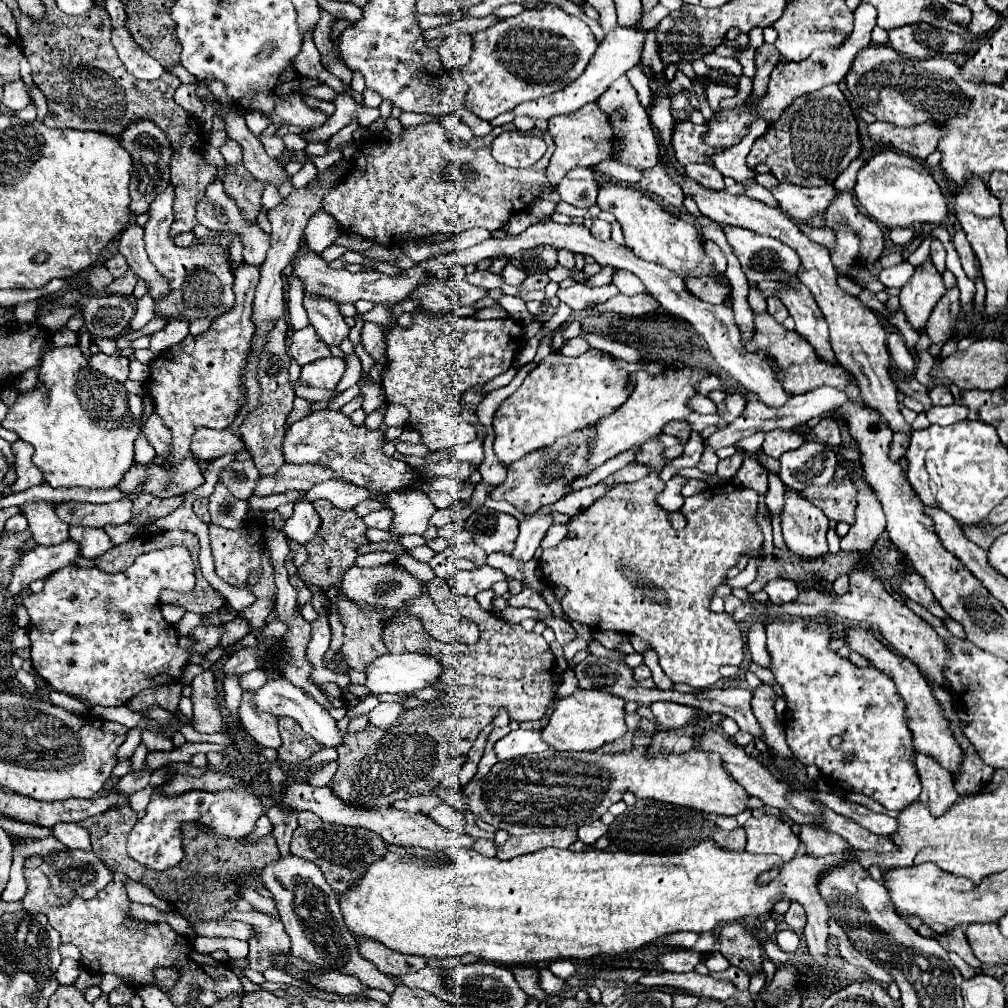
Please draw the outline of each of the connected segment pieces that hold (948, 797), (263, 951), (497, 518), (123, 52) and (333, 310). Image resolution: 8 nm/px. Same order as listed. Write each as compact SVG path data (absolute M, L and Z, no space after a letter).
M916 754L916 768L922 780L922 794L918 802L928 806L930 814L938 818L944 812L948 812L958 800L958 792L954 790L952 776L948 770L940 768L940 764L936 764L932 758L922 754Z
M252 908L248 912L238 912L238 910L232 909L226 912L226 917L248 922L254 928L254 936L250 940L250 954L248 954L250 968L264 972L266 968L274 966L274 962L270 958L272 954L276 954L276 952L288 954L290 940L288 940L288 934L284 932L284 924L280 924L278 918L264 914L258 908Z
M482 506L480 510L470 514L470 518L466 520L466 530L472 536L472 542L486 554L510 554L518 536L518 520L512 514L494 512Z
M128 28L112 30L112 44L126 70L132 72L135 78L151 81L158 79L165 72L156 59L134 44Z
M304 296L304 308L308 312L310 324L314 326L318 338L328 346L340 346L342 340L348 336L348 326L338 310L338 304L332 304L332 300L320 300L312 296Z

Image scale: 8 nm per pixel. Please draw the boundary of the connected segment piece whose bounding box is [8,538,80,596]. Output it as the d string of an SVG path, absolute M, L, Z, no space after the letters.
M66 540L64 544L52 546L52 548L32 548L28 550L20 564L14 568L14 576L8 586L8 596L18 594L24 590L30 582L46 578L50 572L56 572L64 566L74 564L74 560L80 556L80 544L76 540Z

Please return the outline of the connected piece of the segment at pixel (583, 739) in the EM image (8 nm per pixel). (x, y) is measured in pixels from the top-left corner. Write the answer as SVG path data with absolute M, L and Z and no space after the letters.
M578 690L576 694L558 700L548 726L542 730L542 740L554 750L598 750L604 744L612 744L628 732L624 704L624 700L612 694Z

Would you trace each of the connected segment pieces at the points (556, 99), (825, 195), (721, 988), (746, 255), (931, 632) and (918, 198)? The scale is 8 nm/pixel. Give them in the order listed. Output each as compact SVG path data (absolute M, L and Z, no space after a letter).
M616 26L614 32L606 34L606 38L600 42L596 54L592 56L592 60L590 60L588 68L584 70L584 76L580 76L580 80L574 80L572 84L568 84L568 88L562 88L560 92L556 92L552 96L518 104L512 110L512 114L514 116L528 116L528 118L534 118L534 120L540 120L540 118L550 120L554 116L570 116L576 110L580 110L582 106L596 102L608 90L608 86L616 78L620 78L628 68L632 68L634 64L640 62L640 44L642 44L642 38L644 36L638 30L626 30L626 28Z
M780 184L772 190L774 198L780 202L784 210L788 210L794 218L804 220L812 226L824 226L822 212L828 202L836 196L834 186L796 186L796 184Z
M652 972L642 976L638 982L644 986L672 986L688 994L704 996L718 1002L724 1002L736 994L736 986L730 980L716 980L712 976L700 976L696 972L688 972L688 974Z
M726 226L724 232L726 232L726 238L728 238L728 244L734 248L734 254L738 256L738 260L742 264L742 270L744 270L748 282L758 284L758 282L764 282L764 280L790 280L792 276L798 274L802 260L784 242L780 242L772 236L756 234L756 232L746 230L746 228L738 228L738 226Z
M860 568L856 572L850 574L850 592L838 598L832 598L828 594L823 594L820 590L809 588L800 592L800 598L794 600L792 604L782 604L782 606L770 606L766 610L766 614L770 616L798 616L798 618L832 618L832 616L840 616L844 620L852 620L852 622L868 622L874 626L880 626L880 632L884 636L884 640L890 644L890 648L898 654L902 654L904 658L912 660L926 678L930 678L934 682L934 686L948 690L948 680L944 678L944 668L946 662L950 660L952 652L948 652L948 644L936 634L936 630L922 620L920 616L916 616L908 606L896 602L886 590L884 584L876 578L876 574L870 568Z
M880 152L870 158L858 172L854 194L862 208L888 228L910 224L934 224L940 226L950 216L950 192L942 188L934 176L918 164L914 158L900 152Z

